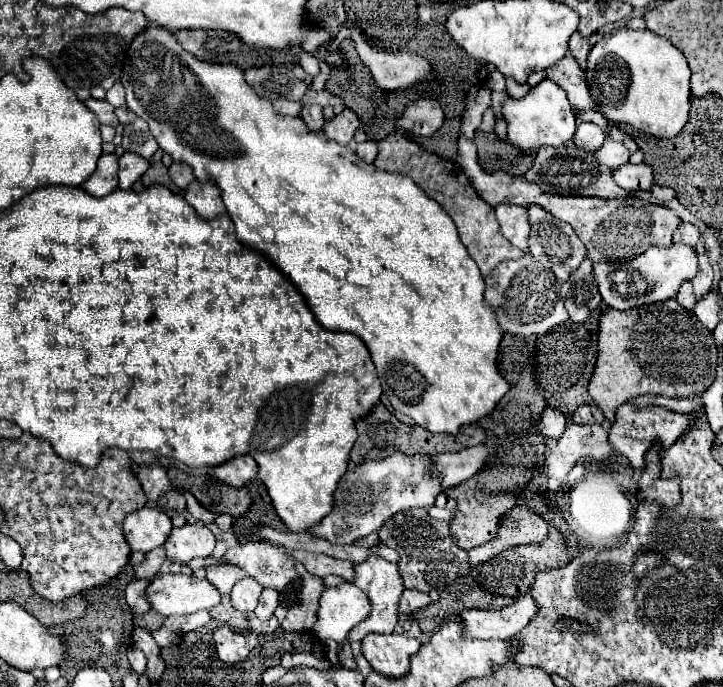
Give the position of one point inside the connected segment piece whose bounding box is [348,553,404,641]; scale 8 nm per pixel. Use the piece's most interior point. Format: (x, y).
(380, 580)

